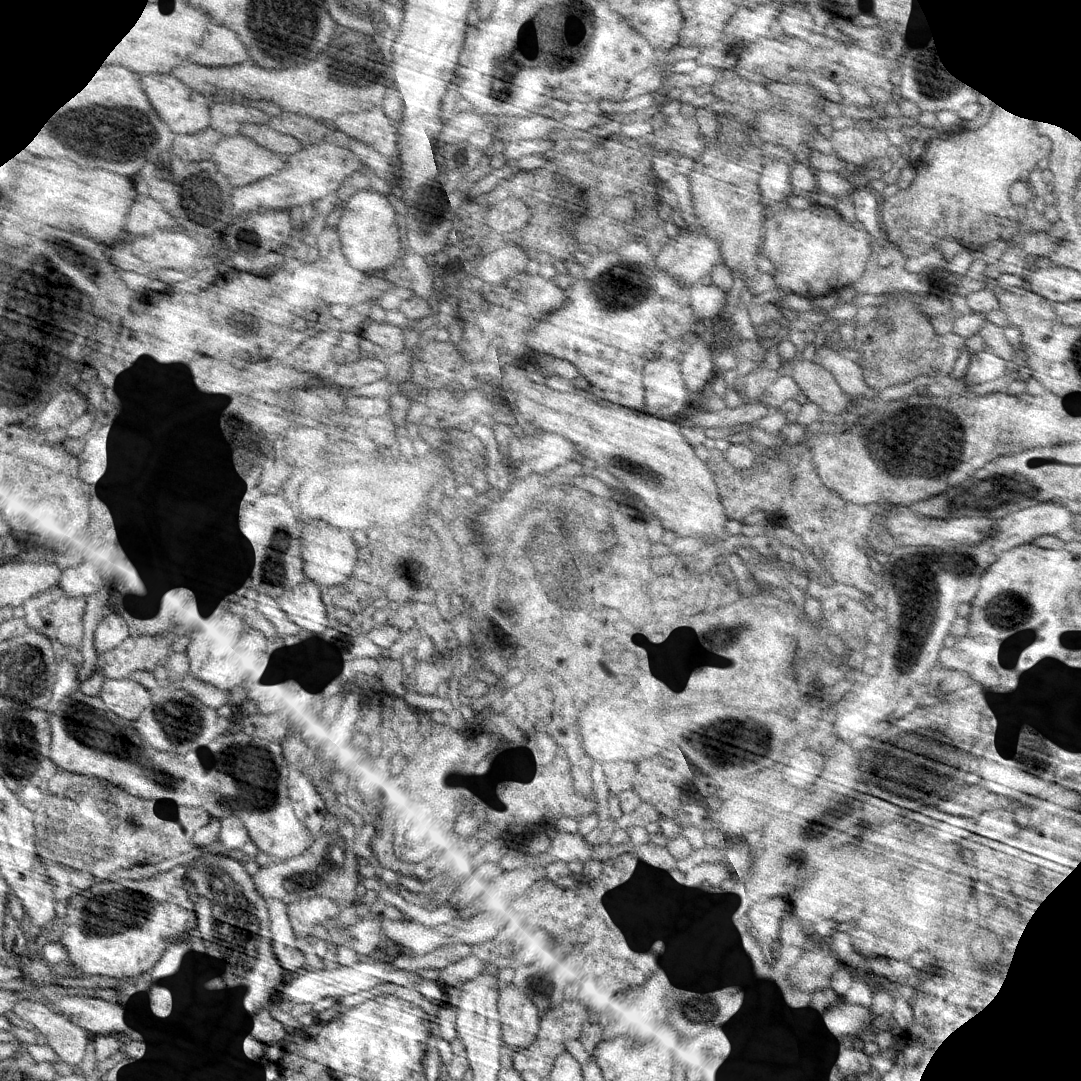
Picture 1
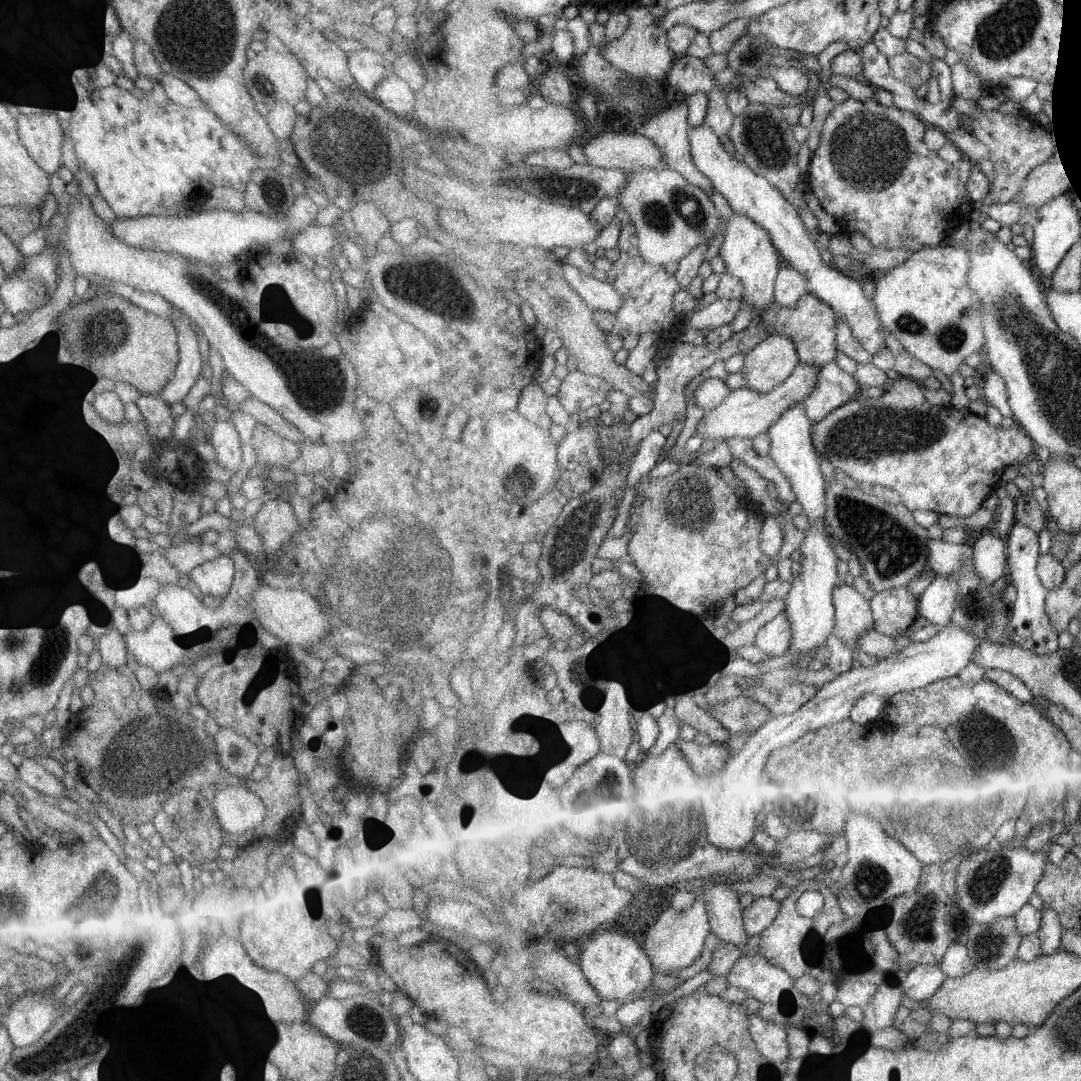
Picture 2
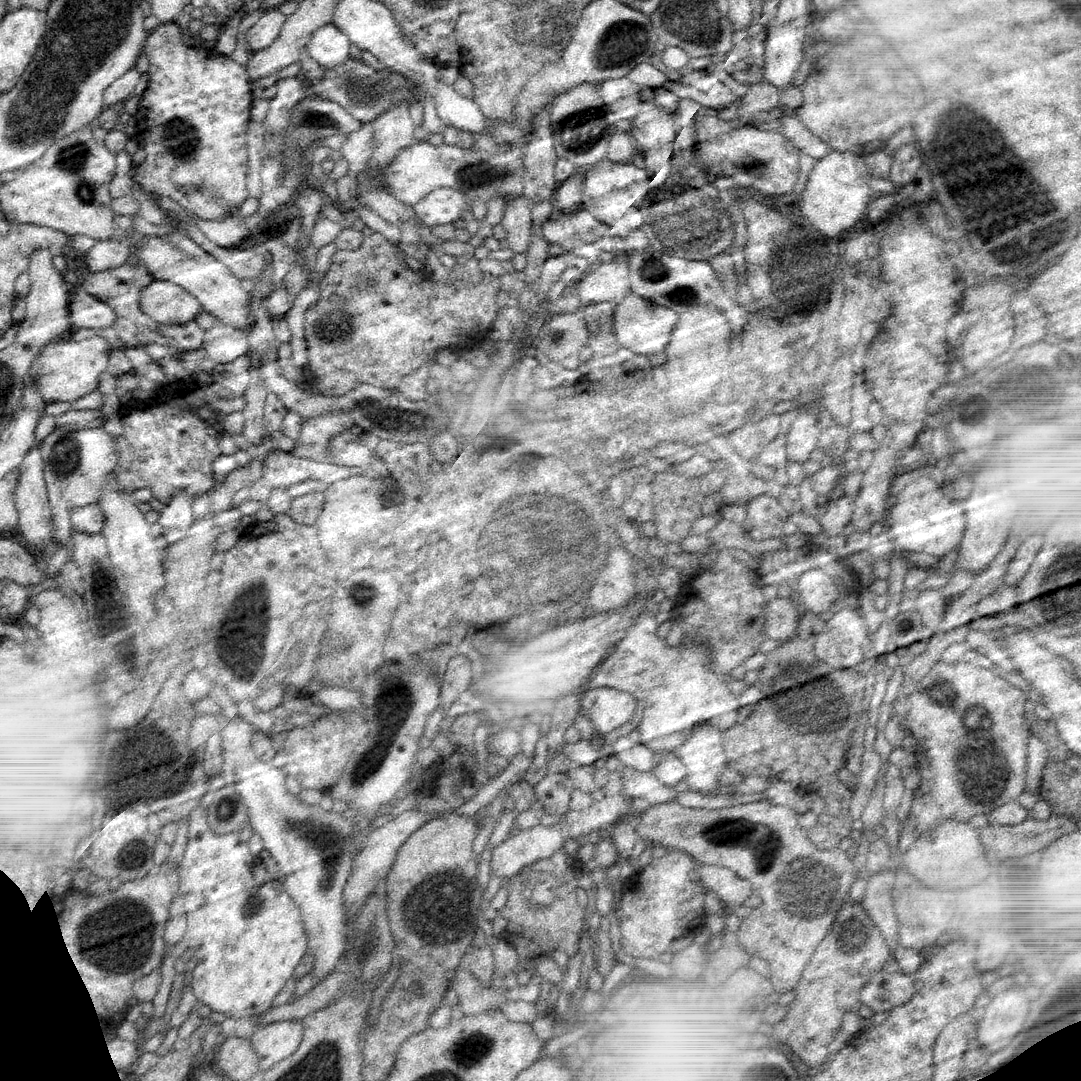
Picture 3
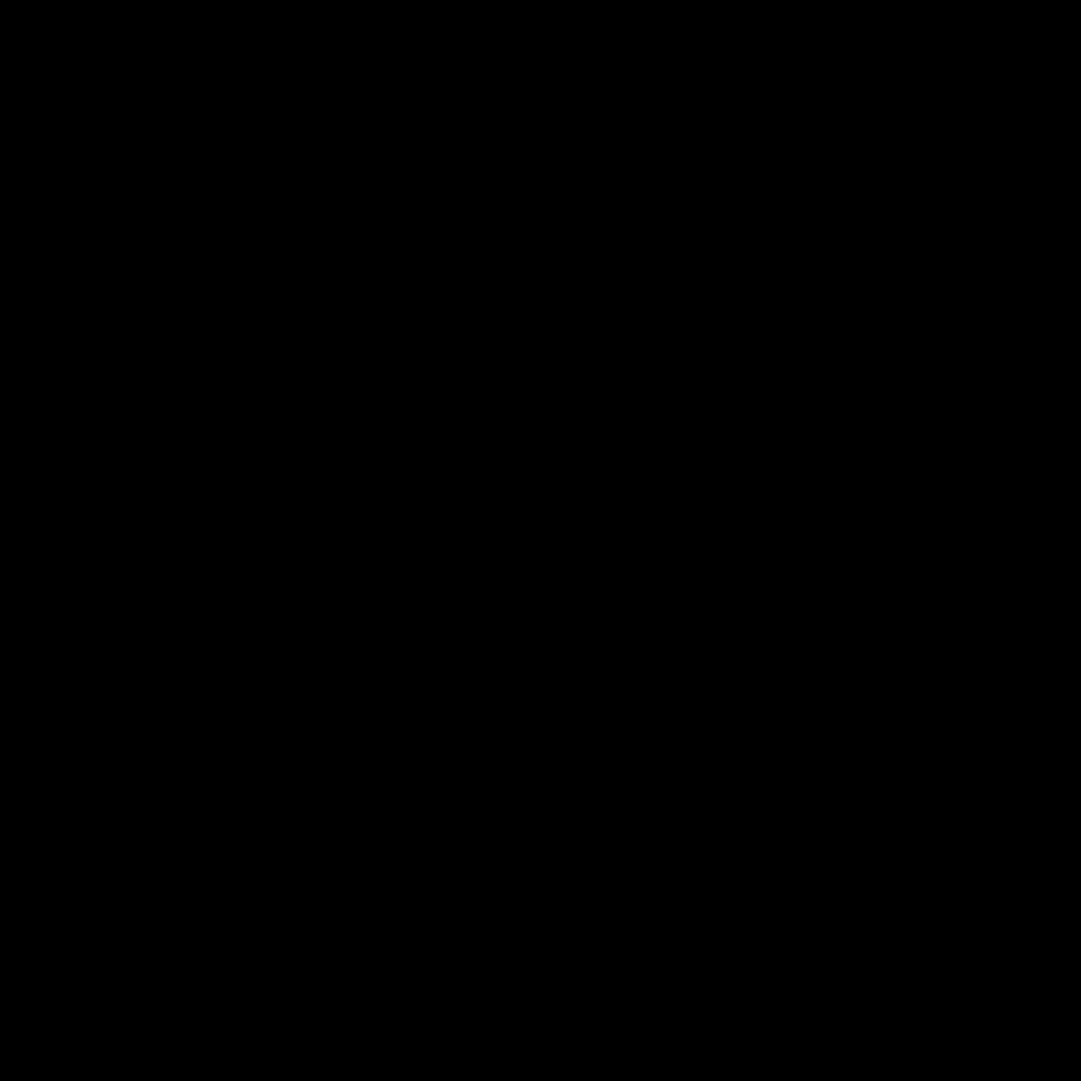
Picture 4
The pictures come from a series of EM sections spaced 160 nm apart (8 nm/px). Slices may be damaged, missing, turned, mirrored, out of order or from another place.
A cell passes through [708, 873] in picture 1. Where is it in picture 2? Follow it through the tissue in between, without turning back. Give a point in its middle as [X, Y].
[602, 297]

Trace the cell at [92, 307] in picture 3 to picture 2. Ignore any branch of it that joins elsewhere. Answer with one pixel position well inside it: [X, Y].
[793, 286]

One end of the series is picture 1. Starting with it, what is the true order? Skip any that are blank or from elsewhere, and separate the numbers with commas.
1, 3, 2

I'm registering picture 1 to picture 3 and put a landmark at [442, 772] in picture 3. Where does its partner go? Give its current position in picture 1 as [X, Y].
[807, 505]

